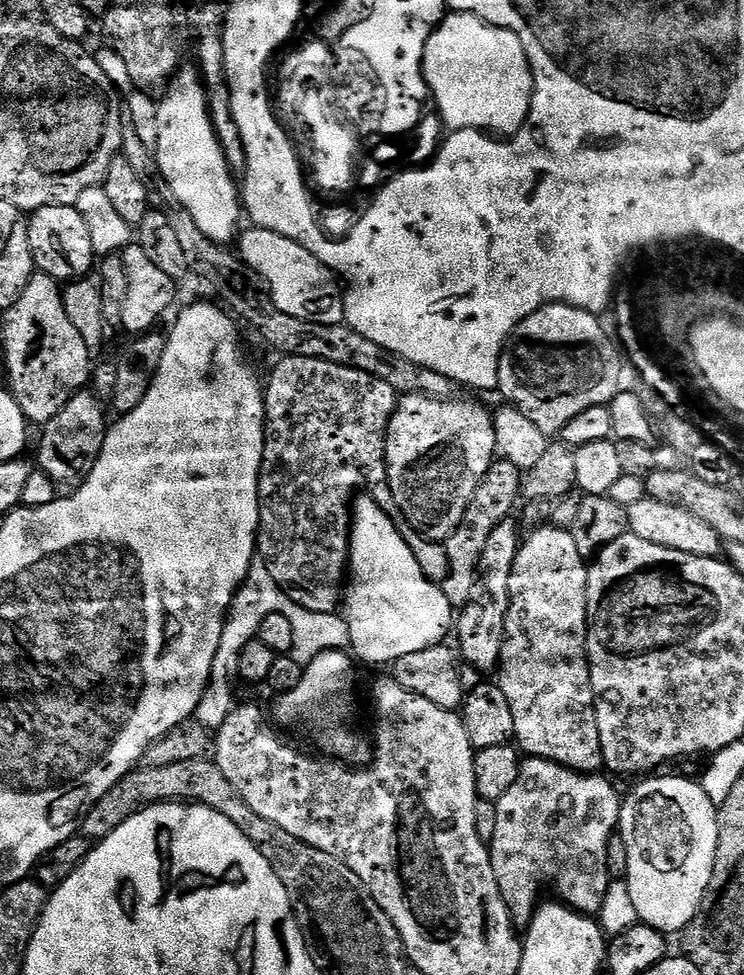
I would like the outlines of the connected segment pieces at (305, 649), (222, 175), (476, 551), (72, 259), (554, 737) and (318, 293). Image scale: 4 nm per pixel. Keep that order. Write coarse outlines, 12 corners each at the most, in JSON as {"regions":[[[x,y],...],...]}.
{"regions":[[[253,559],[236,589],[208,683],[231,694],[238,658],[266,614],[282,614],[307,666],[349,647],[336,612],[298,606]],[[201,73],[156,105],[154,155],[198,230],[227,245],[242,196]],[[497,459],[448,536],[443,589],[472,600],[482,550],[513,515],[521,469]],[[75,206],[27,217],[32,263],[58,282],[94,268]],[[533,528],[498,683],[525,757],[604,768],[588,564]],[[259,226],[239,259],[282,314],[344,323],[337,277],[306,246]]]}

